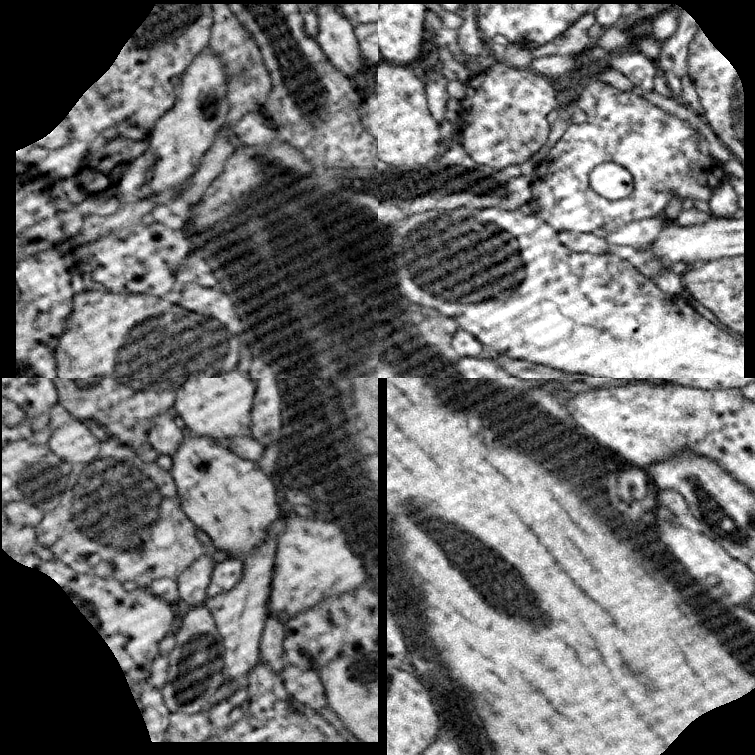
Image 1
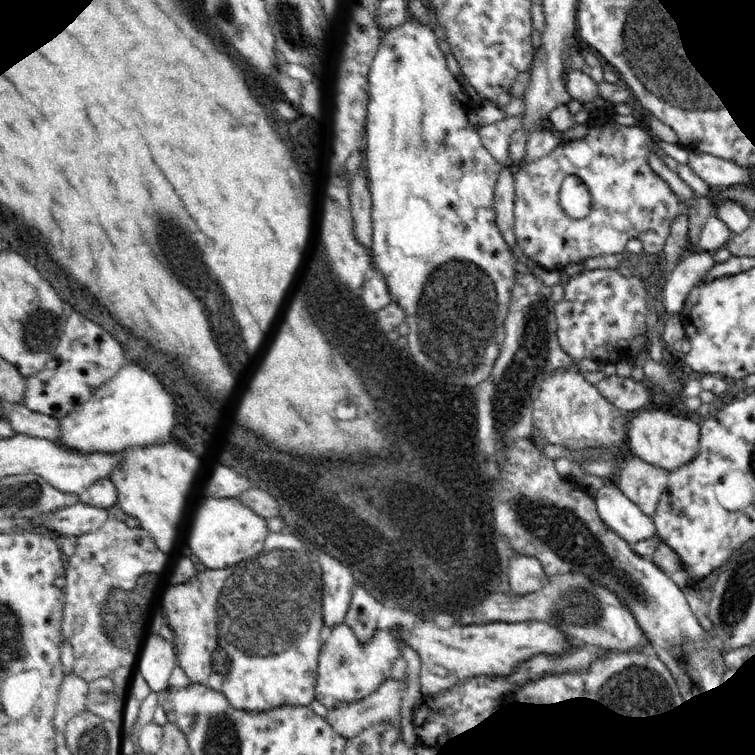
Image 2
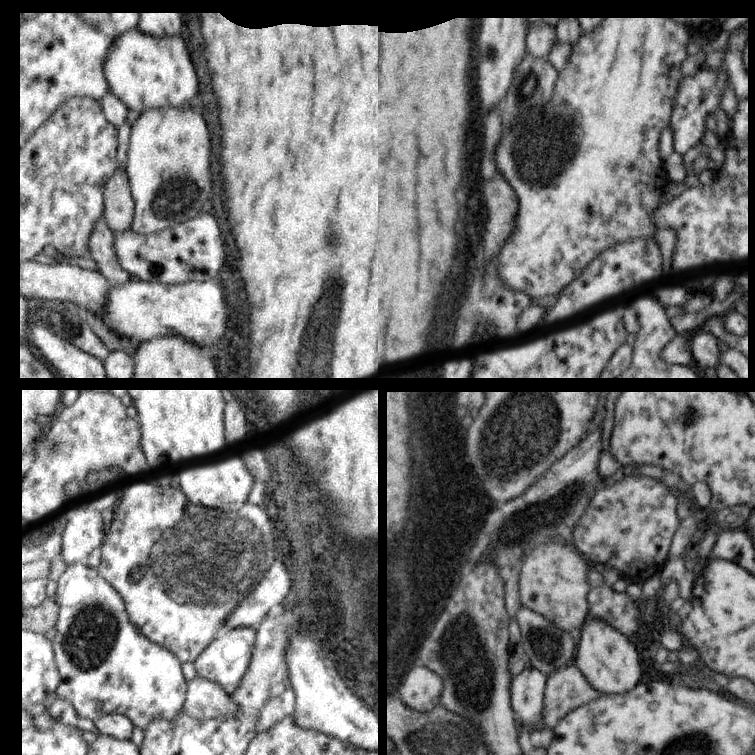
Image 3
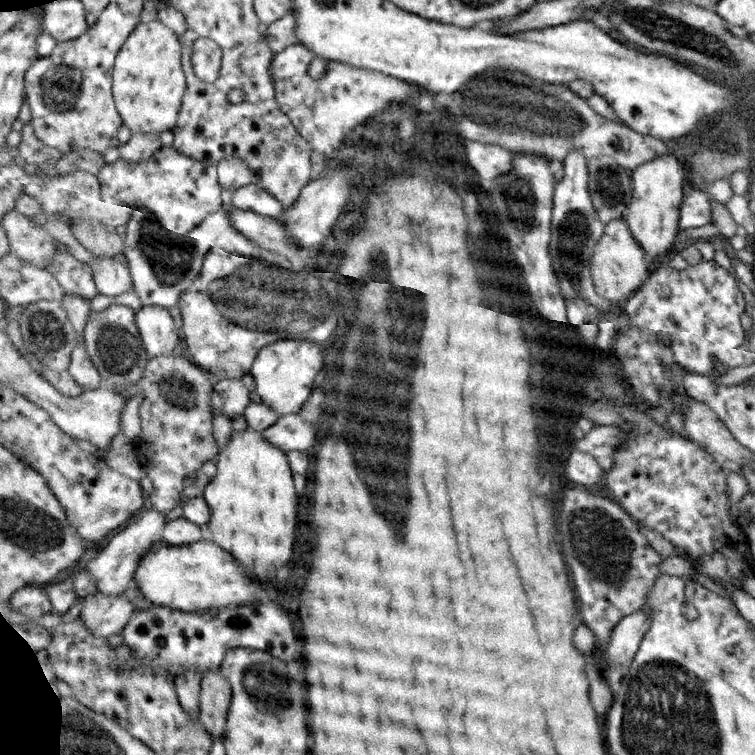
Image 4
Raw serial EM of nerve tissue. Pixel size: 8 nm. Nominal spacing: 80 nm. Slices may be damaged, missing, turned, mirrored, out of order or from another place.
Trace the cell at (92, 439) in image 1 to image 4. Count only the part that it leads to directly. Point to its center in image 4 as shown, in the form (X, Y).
(157, 327)

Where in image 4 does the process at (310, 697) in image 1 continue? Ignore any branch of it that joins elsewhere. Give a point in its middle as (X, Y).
(217, 696)

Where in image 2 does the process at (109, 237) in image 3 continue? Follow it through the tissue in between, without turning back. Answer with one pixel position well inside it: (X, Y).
(25, 420)

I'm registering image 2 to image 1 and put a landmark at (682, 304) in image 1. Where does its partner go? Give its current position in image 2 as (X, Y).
(463, 99)

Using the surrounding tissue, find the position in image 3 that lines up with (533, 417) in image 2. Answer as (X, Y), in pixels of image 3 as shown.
(518, 573)

